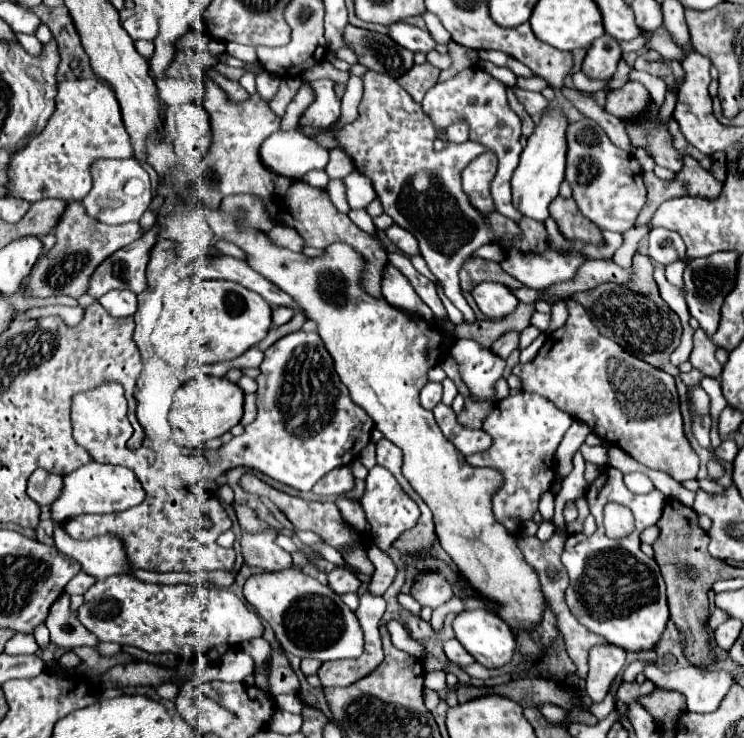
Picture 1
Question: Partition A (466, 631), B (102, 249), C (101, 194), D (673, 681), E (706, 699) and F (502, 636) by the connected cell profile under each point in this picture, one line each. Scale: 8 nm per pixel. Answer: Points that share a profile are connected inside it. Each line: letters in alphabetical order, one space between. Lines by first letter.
A F
B
C
D E

